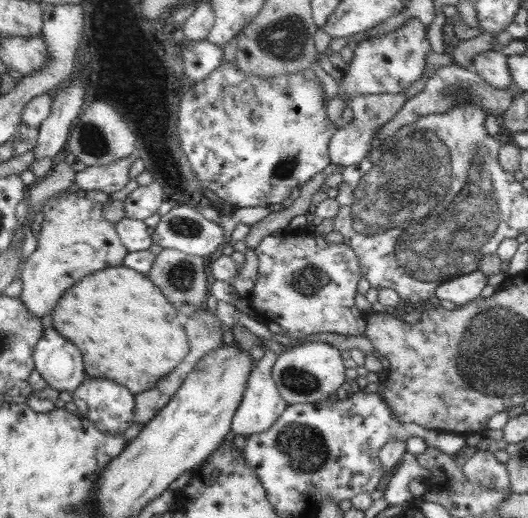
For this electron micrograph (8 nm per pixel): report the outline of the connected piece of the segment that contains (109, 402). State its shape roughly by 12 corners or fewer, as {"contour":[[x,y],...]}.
{"contour":[[106,379],[82,381],[78,413],[104,433],[133,424],[135,395]]}

